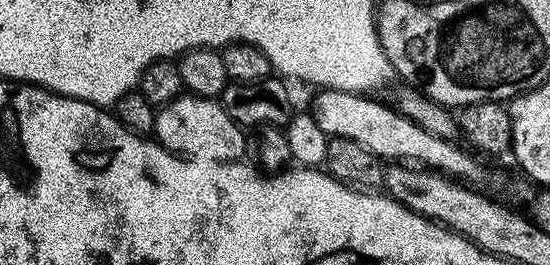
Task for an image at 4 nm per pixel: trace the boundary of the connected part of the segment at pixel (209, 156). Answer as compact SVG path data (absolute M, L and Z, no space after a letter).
M184 92L156 112L153 137L170 153L192 161L237 161L247 149L247 137L243 133L246 133L244 126L227 114L222 100Z

